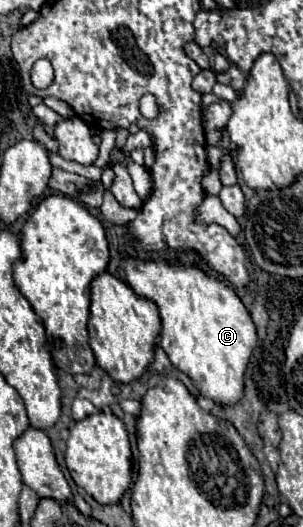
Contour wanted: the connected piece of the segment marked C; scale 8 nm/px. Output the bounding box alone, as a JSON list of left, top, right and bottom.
[122,256,256,406]

